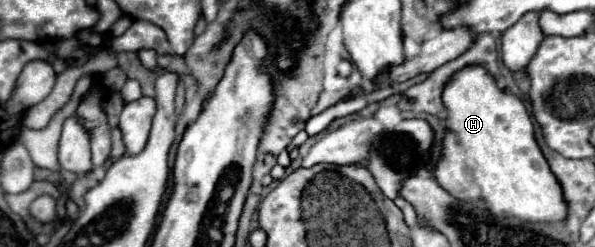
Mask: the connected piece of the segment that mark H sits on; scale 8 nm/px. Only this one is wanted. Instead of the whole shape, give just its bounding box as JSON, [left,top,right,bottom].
[434,65,568,223]

